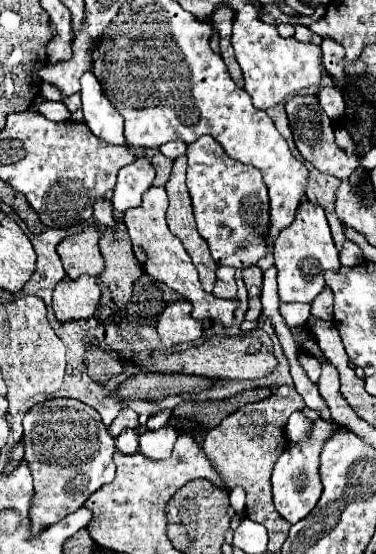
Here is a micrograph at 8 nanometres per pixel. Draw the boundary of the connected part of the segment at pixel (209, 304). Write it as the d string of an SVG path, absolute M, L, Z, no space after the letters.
M151 186L145 194L143 194L143 202L137 208L131 208L125 212L125 226L129 232L129 238L133 242L133 252L135 258L141 262L141 266L145 268L145 272L149 276L153 276L155 280L167 284L169 288L173 288L175 292L179 292L185 300L189 300L193 304L193 318L205 322L205 324L213 324L213 322L221 322L223 326L231 326L233 324L233 310L235 310L235 302L233 300L223 300L217 298L213 294L207 294L201 288L197 270L189 258L189 254L185 252L183 244L177 240L177 236L173 236L167 228L165 222L165 212L167 212L167 194L163 186Z

